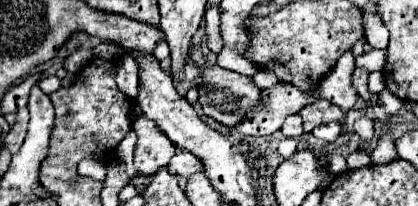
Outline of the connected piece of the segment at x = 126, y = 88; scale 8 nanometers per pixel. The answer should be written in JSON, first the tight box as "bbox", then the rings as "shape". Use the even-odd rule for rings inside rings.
{"bbox":[115,53,139,99],"shape":[[[129,53],[123,55],[123,59],[119,63],[119,69],[117,69],[117,75],[115,75],[115,81],[117,81],[117,87],[129,99],[137,97],[137,91],[139,91],[139,67],[137,67],[135,59]]]}

